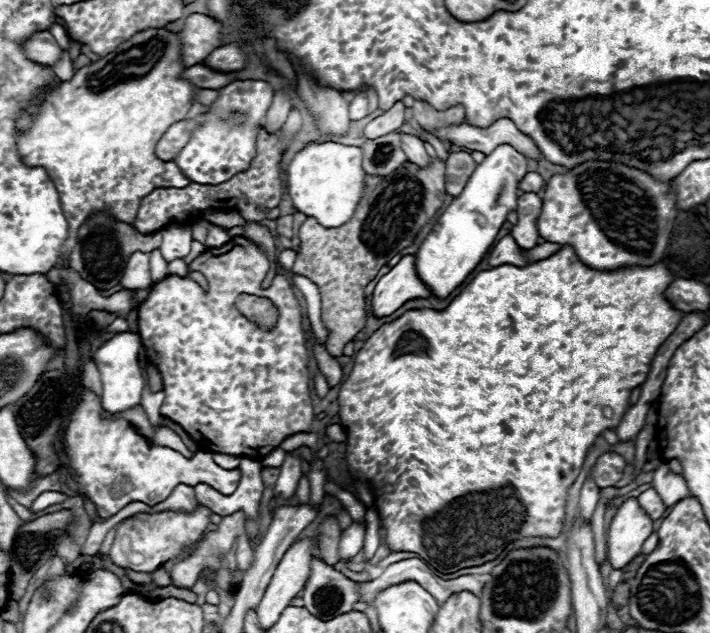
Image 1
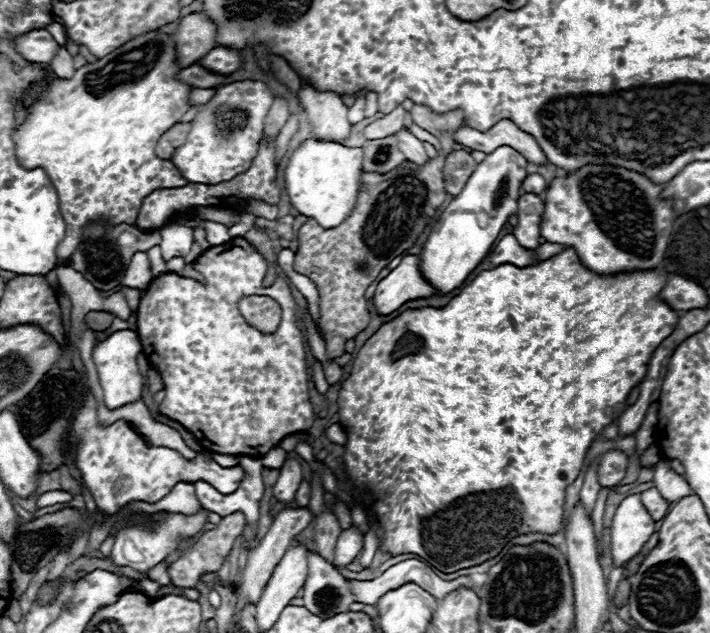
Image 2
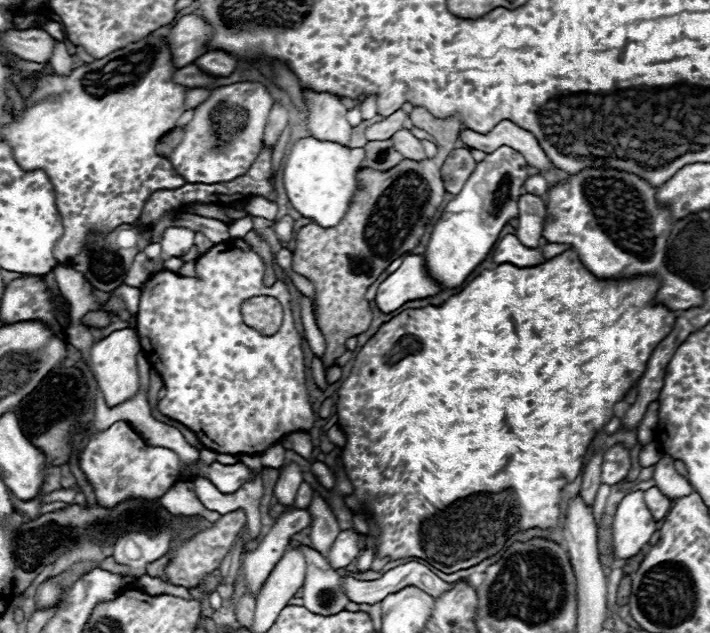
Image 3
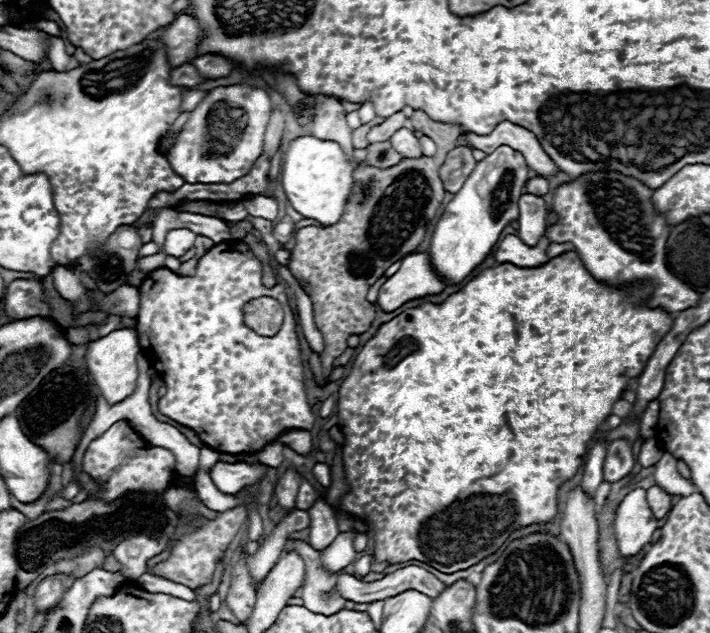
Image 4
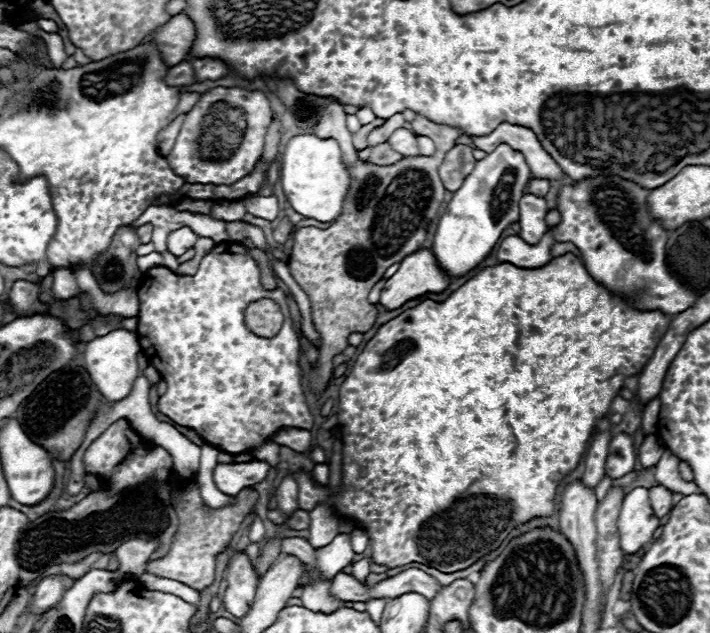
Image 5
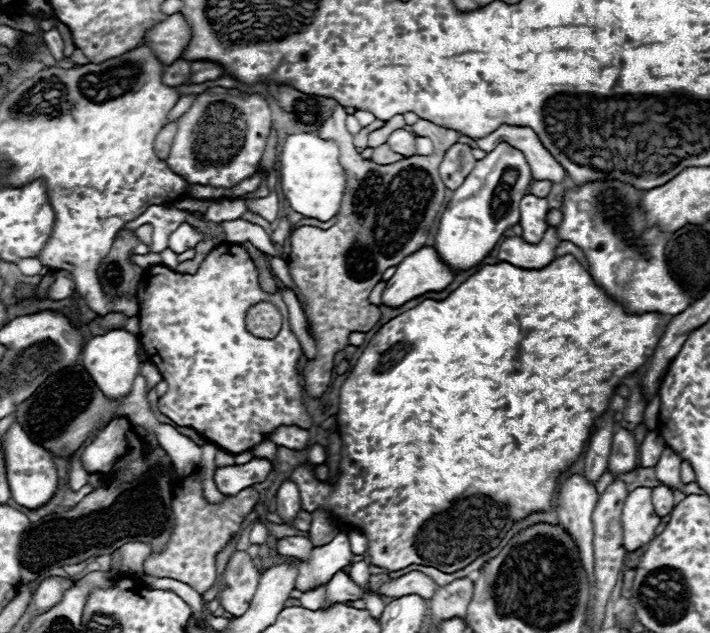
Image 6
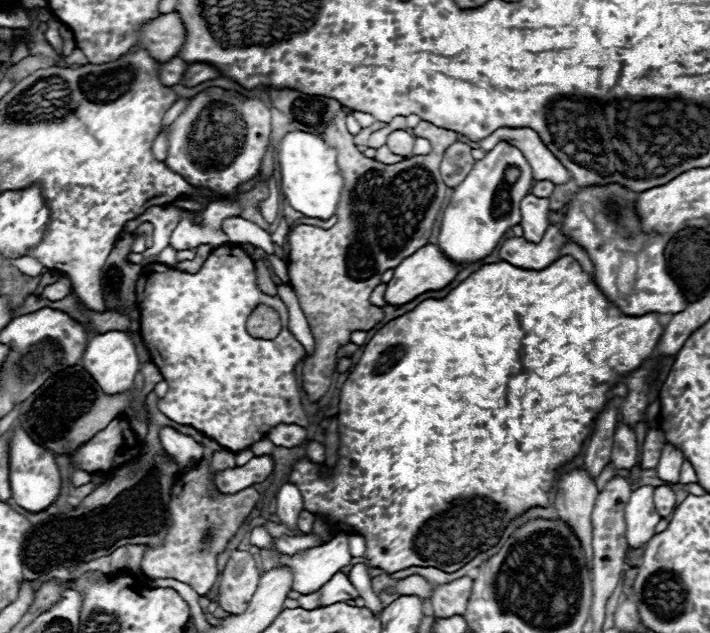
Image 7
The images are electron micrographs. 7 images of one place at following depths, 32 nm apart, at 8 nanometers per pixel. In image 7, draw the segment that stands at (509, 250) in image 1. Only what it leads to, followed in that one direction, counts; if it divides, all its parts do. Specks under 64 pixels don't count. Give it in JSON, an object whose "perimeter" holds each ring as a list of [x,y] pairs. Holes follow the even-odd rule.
{"perimeter":[[[550,224],[548,230],[544,232],[544,238],[538,244],[526,242],[524,238],[508,238],[500,246],[500,254],[498,254],[500,260],[526,270],[542,270],[550,266],[556,258],[560,258],[558,254],[560,246],[568,242],[568,238],[560,234],[560,226],[562,224],[556,226]]]}

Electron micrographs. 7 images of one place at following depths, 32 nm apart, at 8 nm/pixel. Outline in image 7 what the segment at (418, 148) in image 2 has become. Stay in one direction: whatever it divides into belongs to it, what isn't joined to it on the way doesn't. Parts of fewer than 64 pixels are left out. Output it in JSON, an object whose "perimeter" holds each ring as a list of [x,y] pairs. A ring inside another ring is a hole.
{"perimeter":[[[394,130],[388,140],[386,140],[388,148],[394,152],[394,154],[400,154],[404,158],[410,158],[412,156],[412,150],[414,150],[414,134],[406,132],[406,130]]]}

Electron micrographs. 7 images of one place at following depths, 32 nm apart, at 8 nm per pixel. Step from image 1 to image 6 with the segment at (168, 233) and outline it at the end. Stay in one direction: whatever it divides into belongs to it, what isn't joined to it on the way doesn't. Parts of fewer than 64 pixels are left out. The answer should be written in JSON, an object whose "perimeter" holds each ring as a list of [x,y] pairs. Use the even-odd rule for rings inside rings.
{"perimeter":[[[182,224],[180,228],[176,228],[176,230],[170,234],[170,238],[168,238],[168,248],[170,248],[172,252],[176,252],[176,254],[182,254],[182,252],[186,252],[188,248],[194,248],[194,246],[198,244],[198,240],[204,240],[204,238],[214,240],[214,244],[224,242],[224,240],[216,240],[216,238],[212,238],[212,236],[202,236],[202,234],[196,232],[190,224]]]}

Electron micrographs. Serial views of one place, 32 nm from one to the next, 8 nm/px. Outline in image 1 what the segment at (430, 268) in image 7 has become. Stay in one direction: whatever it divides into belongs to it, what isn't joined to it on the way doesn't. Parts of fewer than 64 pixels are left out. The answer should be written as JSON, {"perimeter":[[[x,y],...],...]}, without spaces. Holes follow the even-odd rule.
{"perimeter":[[[404,256],[394,268],[390,268],[388,274],[384,274],[372,296],[370,306],[372,314],[376,318],[390,316],[396,312],[402,304],[416,298],[428,298],[430,290],[420,282],[416,268],[414,268],[414,256]]]}

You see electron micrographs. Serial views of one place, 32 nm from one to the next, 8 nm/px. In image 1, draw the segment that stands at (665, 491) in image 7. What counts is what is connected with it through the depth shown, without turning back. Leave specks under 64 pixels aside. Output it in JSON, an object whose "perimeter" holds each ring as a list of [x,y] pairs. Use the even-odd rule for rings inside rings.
{"perimeter":[[[654,488],[642,492],[642,494],[638,496],[638,502],[640,502],[640,508],[642,508],[652,520],[660,518],[660,516],[664,514],[664,510],[666,510],[666,506],[662,504],[662,500],[660,500],[660,496],[658,496],[658,492],[656,492]]]}

